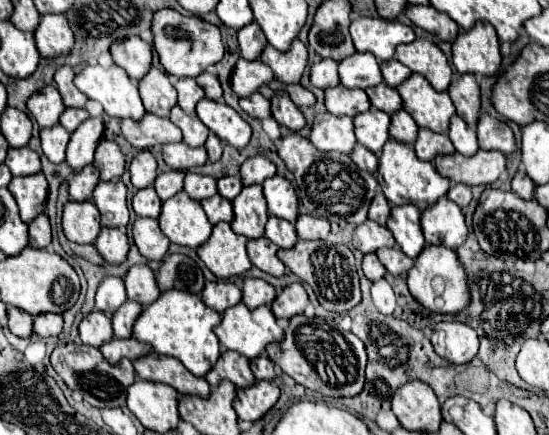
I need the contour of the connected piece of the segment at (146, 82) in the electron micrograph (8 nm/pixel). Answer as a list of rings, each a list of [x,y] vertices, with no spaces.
[[[152,67],[146,77],[138,85],[142,103],[148,113],[158,117],[168,117],[172,107],[176,105],[176,89],[172,87],[168,75],[156,67]]]

